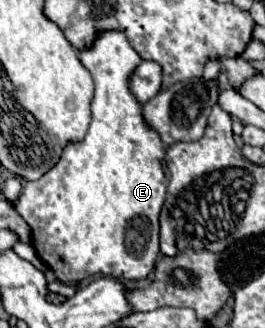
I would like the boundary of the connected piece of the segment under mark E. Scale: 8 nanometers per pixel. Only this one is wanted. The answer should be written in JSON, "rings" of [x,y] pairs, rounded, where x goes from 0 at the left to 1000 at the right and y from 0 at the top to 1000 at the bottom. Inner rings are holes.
{"rings":[[[423,91],[423,98],[385,98],[355,140],[332,146],[332,152],[309,152],[302,159],[302,189],[332,207],[332,220],[347,226],[355,238],[355,256],[362,256],[362,280],[355,280],[355,305],[347,305],[347,378],[332,390],[332,409],[317,421],[317,433],[294,433],[294,439],[257,439],[242,451],[242,470],[226,482],[226,494],[189,518],[174,524],[151,549],[136,555],[91,555],[91,573],[83,573],[83,591],[75,604],[60,610],[60,646],[98,671],[98,683],[113,689],[121,701],[121,750],[143,774],[143,787],[211,835],[211,848],[249,866],[249,860],[302,860],[317,848],[340,848],[355,835],[385,835],[385,841],[408,841],[408,848],[445,848],[445,854],[483,854],[483,860],[506,860],[506,854],[543,854],[589,811],[596,799],[596,780],[604,780],[604,756],[596,756],[596,652],[604,652],[604,634],[619,622],[619,604],[626,604],[626,512],[619,512],[619,463],[626,463],[626,445],[611,439],[604,415],[543,372],[536,360],[536,323],[513,311],[513,299],[498,293],[491,280],[491,226],[513,213],[513,201],[536,189],[536,177],[513,165],[513,152],[483,134],[475,110],[445,91]]]}

